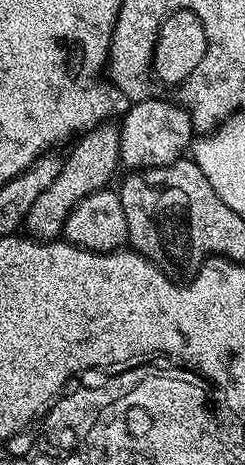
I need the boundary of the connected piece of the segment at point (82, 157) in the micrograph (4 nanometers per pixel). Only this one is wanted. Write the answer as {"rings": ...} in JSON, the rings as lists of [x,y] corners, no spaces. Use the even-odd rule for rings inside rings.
{"rings":[[[114,122],[101,123],[97,127],[92,127],[90,131],[82,132],[74,143],[75,148],[72,149],[71,156],[66,156],[61,173],[57,173],[53,185],[49,185],[45,193],[39,194],[37,201],[33,201],[29,208],[25,220],[25,231],[28,236],[44,241],[58,240],[62,236],[63,226],[71,210],[89,193],[104,190],[110,184],[107,182],[114,177],[115,170],[120,170],[121,137]]]}

